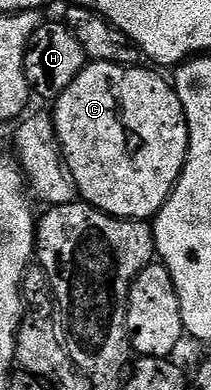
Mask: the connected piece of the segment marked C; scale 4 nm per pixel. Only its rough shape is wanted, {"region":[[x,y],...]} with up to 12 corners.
{"region":[[92,61],[53,102],[78,196],[154,218],[189,143],[168,78]]}

